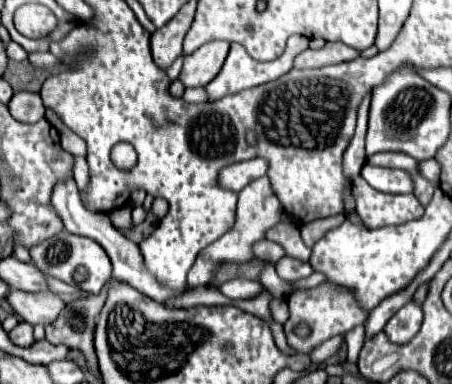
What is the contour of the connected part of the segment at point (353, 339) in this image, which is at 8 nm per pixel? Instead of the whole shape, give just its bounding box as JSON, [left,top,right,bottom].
[345,326,363,362]

